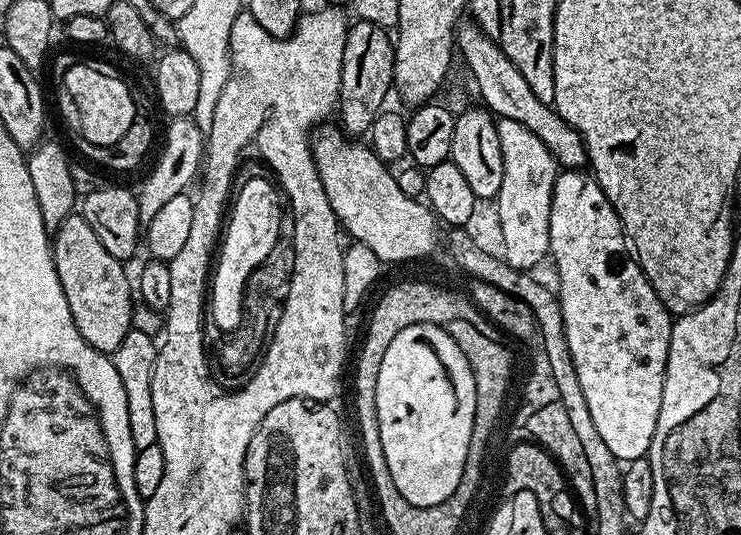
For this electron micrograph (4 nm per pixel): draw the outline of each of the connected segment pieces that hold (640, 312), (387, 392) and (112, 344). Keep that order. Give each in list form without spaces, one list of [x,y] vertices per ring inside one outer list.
[[[564,170],[559,173],[554,182],[554,190],[552,191],[552,201],[550,202],[550,242],[548,243],[548,251],[550,253],[551,263],[557,266],[557,278],[559,280],[558,299],[560,301],[560,309],[562,310],[562,318],[564,319],[564,333],[566,334],[568,349],[570,356],[574,362],[574,370],[578,374],[578,384],[582,386],[582,394],[586,394],[586,406],[590,406],[590,418],[594,418],[594,430],[598,430],[602,442],[606,442],[606,450],[610,450],[610,454],[614,454],[614,458],[621,462],[629,460],[643,460],[648,455],[652,439],[654,438],[654,430],[658,426],[658,410],[662,410],[662,386],[664,385],[664,375],[666,374],[666,362],[668,361],[668,351],[670,350],[670,334],[672,333],[672,321],[674,319],[671,312],[666,310],[666,306],[658,298],[656,291],[650,286],[650,282],[646,278],[644,271],[640,269],[640,263],[636,260],[635,255],[630,251],[630,241],[624,235],[624,227],[620,225],[618,214],[614,210],[614,206],[610,206],[610,202],[606,198],[606,194],[602,190],[602,186],[596,180],[596,177],[584,170]]]
[[[438,324],[406,326],[406,330],[394,334],[382,354],[376,383],[376,421],[390,478],[394,478],[398,494],[419,508],[438,506],[458,490],[474,430],[474,370],[470,370],[466,354],[462,354],[458,342],[450,338],[447,327],[440,325],[439,328]]]
[[[73,214],[64,222],[64,227],[55,233],[51,241],[52,256],[56,260],[56,269],[58,270],[58,282],[62,282],[62,290],[66,294],[66,302],[70,302],[70,314],[74,318],[74,326],[78,326],[78,334],[94,346],[94,350],[111,354],[122,346],[122,338],[133,329],[132,311],[134,307],[134,284],[130,279],[128,281],[128,272],[125,265],[102,242],[98,242],[98,234],[90,230],[90,222],[82,214]]]

